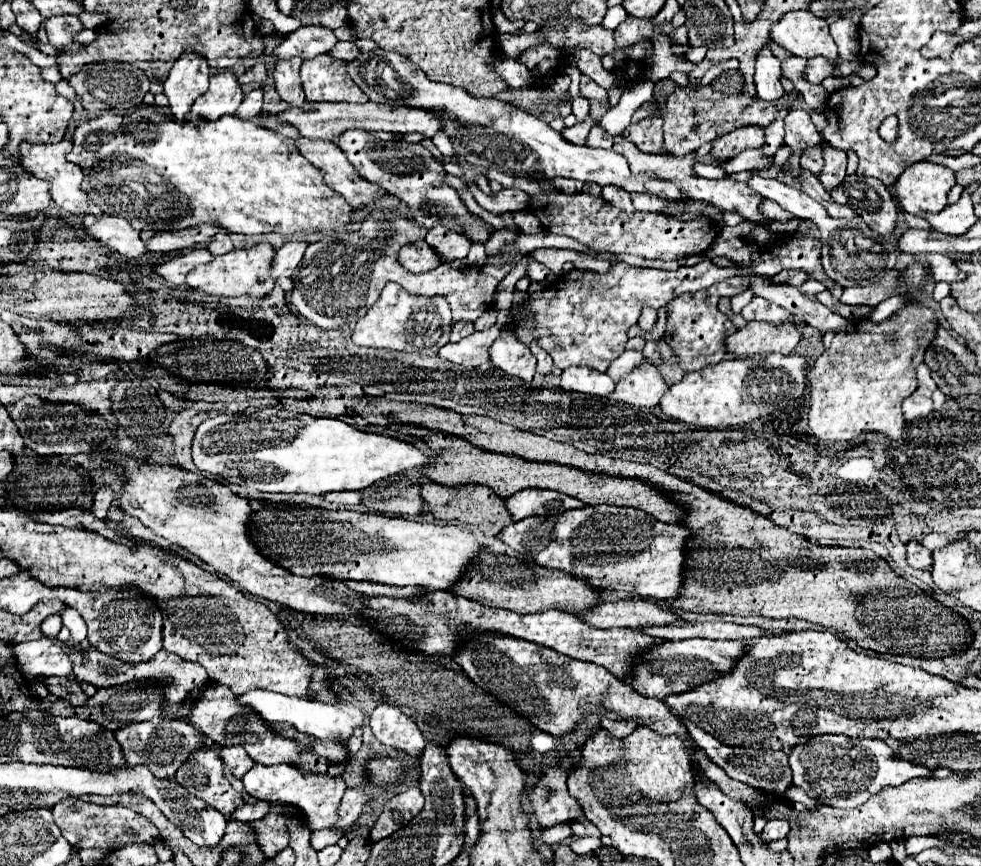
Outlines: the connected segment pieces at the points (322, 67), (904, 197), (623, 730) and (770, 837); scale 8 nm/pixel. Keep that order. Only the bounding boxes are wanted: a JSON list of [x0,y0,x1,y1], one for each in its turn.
[[301,53,367,101],[897,161,955,215],[601,717,637,737],[761,819,789,843]]

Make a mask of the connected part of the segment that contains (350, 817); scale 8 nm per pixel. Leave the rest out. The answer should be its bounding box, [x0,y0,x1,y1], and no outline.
[335,787,371,829]

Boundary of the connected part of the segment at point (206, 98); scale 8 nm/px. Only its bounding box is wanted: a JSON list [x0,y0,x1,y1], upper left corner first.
[189,71,243,119]

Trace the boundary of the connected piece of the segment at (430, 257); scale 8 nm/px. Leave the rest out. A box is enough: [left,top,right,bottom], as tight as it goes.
[399,239,443,273]

